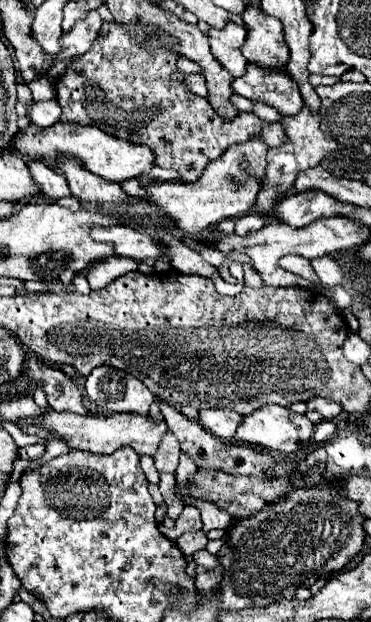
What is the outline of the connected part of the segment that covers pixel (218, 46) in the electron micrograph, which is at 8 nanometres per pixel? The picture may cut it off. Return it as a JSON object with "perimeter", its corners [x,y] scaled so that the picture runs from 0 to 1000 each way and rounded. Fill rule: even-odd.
{"perimeter":[[[606,39],[606,45],[563,48],[563,71],[569,71],[569,87],[601,109],[623,116],[623,122],[655,122],[660,119],[660,103],[650,87],[650,74],[660,68],[666,48],[644,39]]]}

